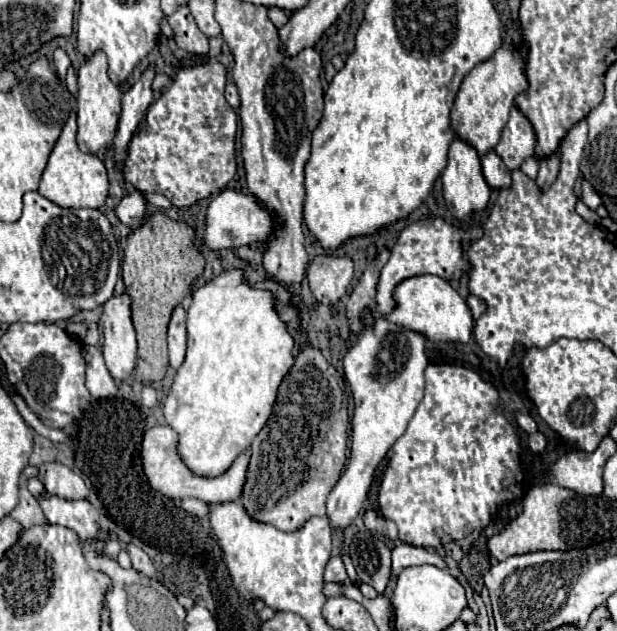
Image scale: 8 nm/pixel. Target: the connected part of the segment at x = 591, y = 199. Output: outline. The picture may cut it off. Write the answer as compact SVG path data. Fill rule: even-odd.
M583 181L581 201L583 201L583 203L589 207L589 209L593 209L593 211L595 211L595 209L601 205L601 197L599 197L599 195L597 195L597 193L595 193L595 191L589 187L589 183L585 183L585 181Z

